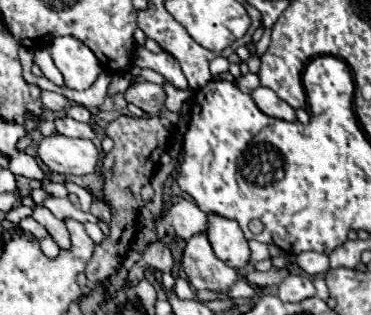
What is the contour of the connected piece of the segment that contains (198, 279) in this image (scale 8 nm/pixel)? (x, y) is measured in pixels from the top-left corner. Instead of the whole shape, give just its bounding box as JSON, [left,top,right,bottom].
[182,233,238,291]

